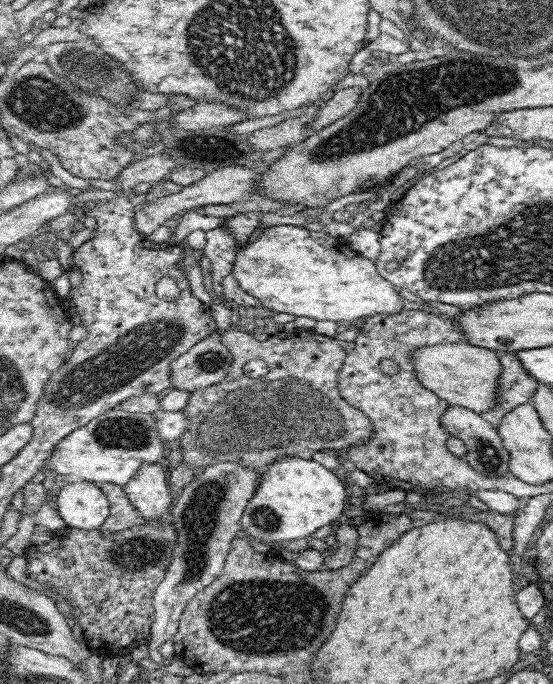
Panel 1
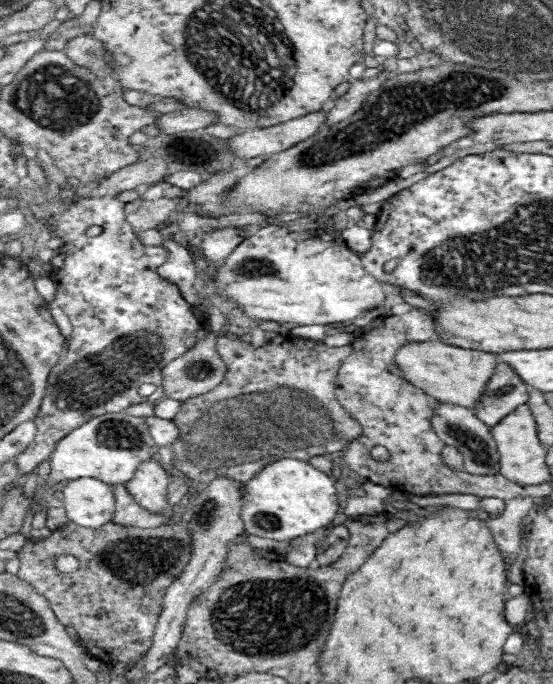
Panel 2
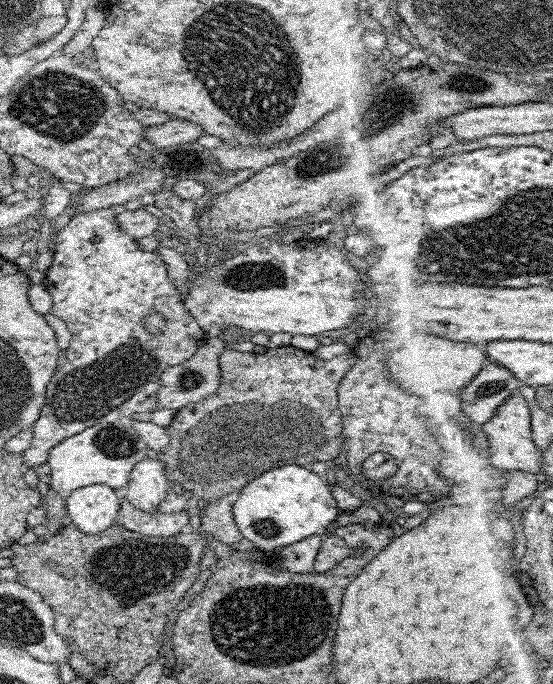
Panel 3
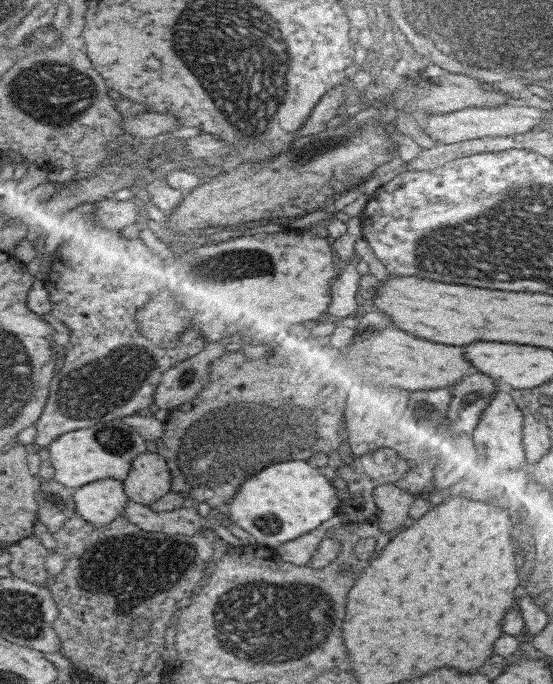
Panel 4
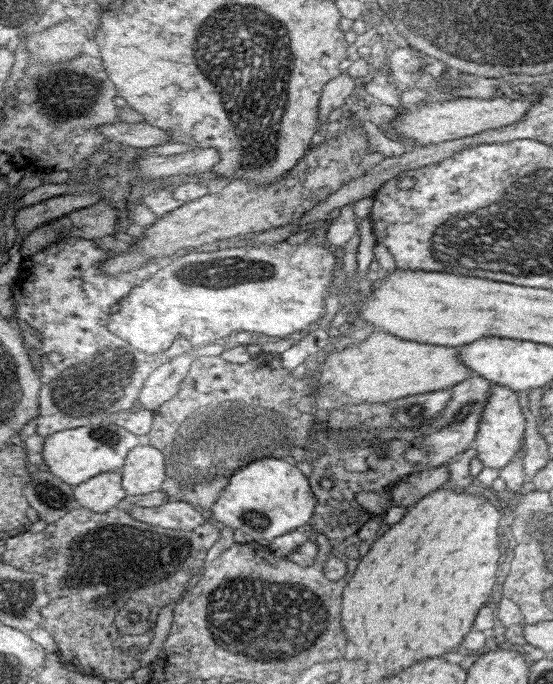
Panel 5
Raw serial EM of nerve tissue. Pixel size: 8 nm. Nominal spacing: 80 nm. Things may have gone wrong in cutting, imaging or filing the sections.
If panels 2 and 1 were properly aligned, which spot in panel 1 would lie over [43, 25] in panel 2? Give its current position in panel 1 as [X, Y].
[24, 32]

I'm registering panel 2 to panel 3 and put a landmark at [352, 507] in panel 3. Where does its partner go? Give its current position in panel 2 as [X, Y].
[350, 499]

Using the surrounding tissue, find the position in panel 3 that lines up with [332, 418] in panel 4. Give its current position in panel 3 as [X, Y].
[327, 422]

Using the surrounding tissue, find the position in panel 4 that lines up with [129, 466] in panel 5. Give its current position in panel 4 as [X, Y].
[130, 471]

